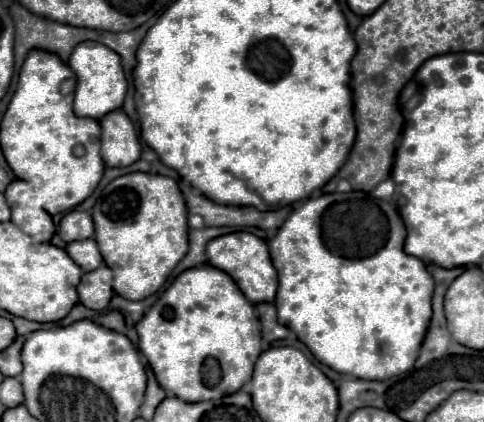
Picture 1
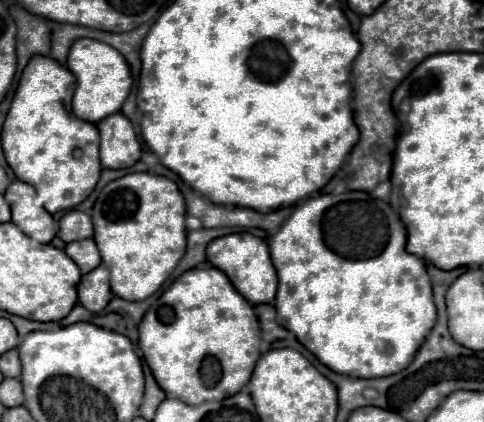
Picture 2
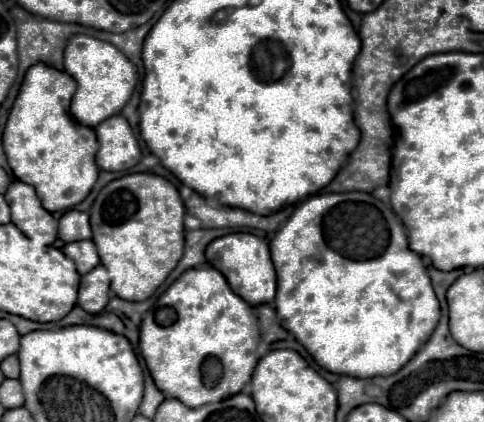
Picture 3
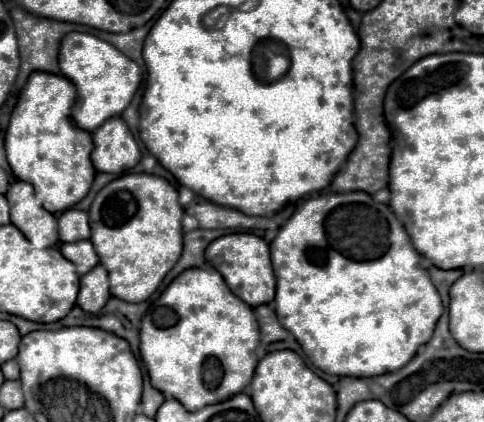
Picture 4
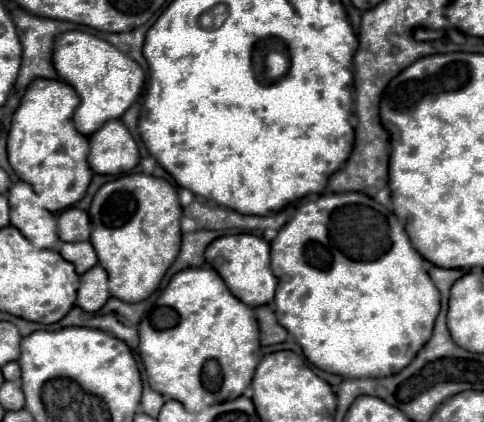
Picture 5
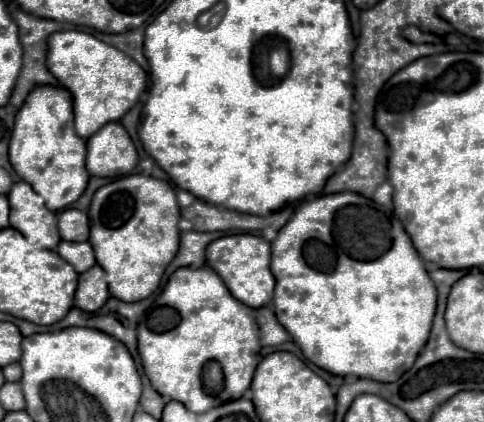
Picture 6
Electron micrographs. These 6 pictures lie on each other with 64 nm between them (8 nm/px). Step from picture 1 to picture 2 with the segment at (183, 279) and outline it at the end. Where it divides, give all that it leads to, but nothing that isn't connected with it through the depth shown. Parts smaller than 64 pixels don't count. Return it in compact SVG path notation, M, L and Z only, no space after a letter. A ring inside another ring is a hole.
M196 267L184 272L160 298L158 306L148 310L140 322L140 350L150 366L158 386L167 396L178 398L190 406L208 400L224 400L240 392L248 384L256 360L260 356L260 326L252 304L248 304L218 268Z

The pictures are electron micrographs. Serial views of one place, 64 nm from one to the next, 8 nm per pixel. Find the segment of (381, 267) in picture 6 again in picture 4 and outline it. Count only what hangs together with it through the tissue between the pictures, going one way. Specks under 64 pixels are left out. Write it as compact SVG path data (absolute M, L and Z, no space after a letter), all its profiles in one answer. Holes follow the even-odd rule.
M342 192L342 194L320 194L314 198L308 198L300 204L294 212L294 216L280 228L280 232L276 234L276 238L270 242L270 254L272 254L272 268L274 268L274 276L276 276L276 316L278 322L294 334L294 338L298 340L298 344L302 346L304 354L308 356L308 360L320 368L322 372L328 374L338 374L338 376L354 376L354 378L370 378L370 376L380 376L380 374L388 374L388 372L396 372L400 370L404 364L408 364L408 360L412 360L412 356L416 354L418 346L426 344L434 332L436 320L442 314L442 302L440 302L440 294L434 288L428 272L420 266L420 254L412 248L412 242L404 230L404 226L400 224L400 220L396 218L396 214L390 210L390 206L376 202L370 194L366 192Z

